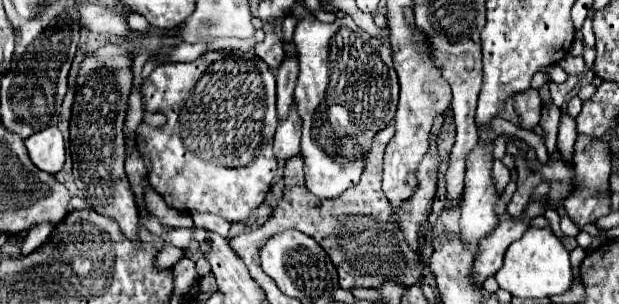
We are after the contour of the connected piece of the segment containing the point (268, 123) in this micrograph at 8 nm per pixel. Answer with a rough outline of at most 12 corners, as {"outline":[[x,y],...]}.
{"outline":[[208,50],[144,80],[150,184],[244,224],[276,174],[274,72]]}

